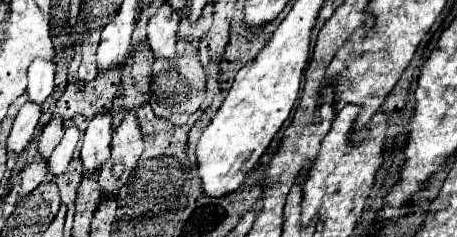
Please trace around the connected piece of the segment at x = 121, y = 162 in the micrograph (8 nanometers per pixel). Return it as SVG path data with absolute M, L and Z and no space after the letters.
M135 114L127 118L113 132L111 156L99 172L99 184L103 196L113 196L113 176L130 176L137 166L137 160L143 152L143 134Z

